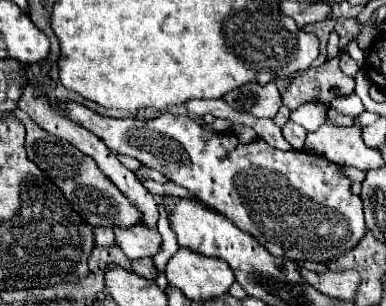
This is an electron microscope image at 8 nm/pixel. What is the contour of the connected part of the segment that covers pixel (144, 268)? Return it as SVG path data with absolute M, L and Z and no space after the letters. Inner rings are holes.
M142 257L138 261L132 261L132 269L134 273L138 273L140 277L146 277L146 279L154 279L156 273L154 273L154 265L152 265L152 259L150 257Z

